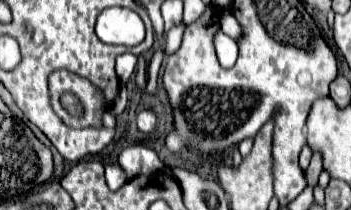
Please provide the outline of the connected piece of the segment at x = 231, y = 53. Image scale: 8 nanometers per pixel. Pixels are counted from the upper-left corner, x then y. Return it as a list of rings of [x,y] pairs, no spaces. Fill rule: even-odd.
[[[218,30],[214,36],[214,46],[216,46],[216,54],[218,54],[222,68],[232,68],[238,58],[236,42],[230,36],[226,36],[222,30]]]

